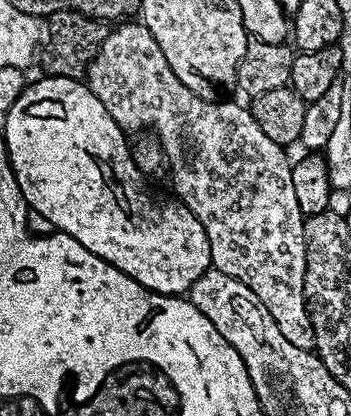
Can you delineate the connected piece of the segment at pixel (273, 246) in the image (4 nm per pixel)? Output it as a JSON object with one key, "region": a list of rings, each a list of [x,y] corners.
{"region":[[[124,21],[117,27],[120,27],[117,31],[116,28],[109,30],[108,36],[102,41],[102,45],[98,49],[95,61],[88,66],[86,72],[88,87],[98,97],[98,101],[102,101],[102,105],[106,105],[106,113],[110,113],[110,117],[114,117],[114,121],[124,132],[140,131],[136,133],[144,133],[147,132],[144,131],[147,127],[153,131],[149,132],[159,143],[161,149],[164,150],[167,170],[169,172],[172,170],[172,187],[176,190],[173,191],[175,198],[188,206],[188,211],[194,213],[197,224],[204,230],[205,240],[210,245],[212,267],[230,277],[234,277],[242,285],[246,285],[246,289],[250,289],[250,293],[254,293],[254,297],[258,297],[258,301],[267,309],[270,317],[274,317],[274,325],[278,325],[282,337],[286,337],[286,341],[290,341],[290,345],[298,345],[298,349],[312,351],[316,346],[316,338],[314,337],[312,322],[308,316],[308,304],[304,298],[304,278],[306,277],[304,220],[306,216],[300,211],[298,197],[294,197],[292,163],[287,155],[289,152],[285,148],[279,147],[274,141],[270,141],[270,137],[266,137],[266,133],[262,133],[262,129],[258,129],[258,121],[254,121],[251,110],[247,106],[239,107],[236,103],[224,103],[228,101],[209,101],[198,97],[190,89],[186,89],[186,85],[182,85],[182,81],[178,81],[178,77],[174,77],[174,69],[170,69],[162,49],[158,49],[158,41],[154,41],[150,29],[144,26],[143,22]]]}

